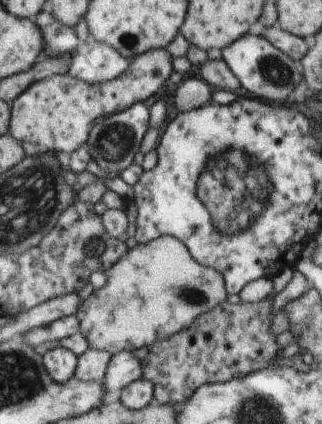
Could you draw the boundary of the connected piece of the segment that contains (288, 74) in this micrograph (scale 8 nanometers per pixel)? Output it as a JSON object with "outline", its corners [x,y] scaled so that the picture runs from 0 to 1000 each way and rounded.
{"outline":[[[814,80],[745,87],[720,106],[689,116],[689,132],[693,144],[752,196],[748,215],[814,238],[876,243],[876,233],[888,233],[938,191],[935,149],[919,149],[876,118],[857,116]]]}

